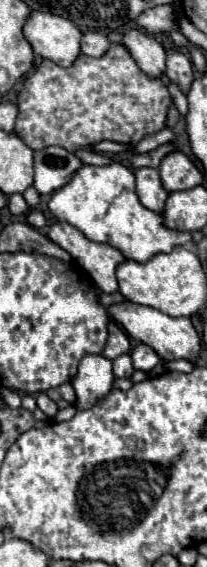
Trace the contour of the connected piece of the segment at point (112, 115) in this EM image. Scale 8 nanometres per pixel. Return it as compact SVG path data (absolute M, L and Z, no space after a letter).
M111 44L103 58L81 54L69 68L43 60L25 80L17 100L17 136L33 150L61 146L69 152L99 140L137 144L147 134L159 132L167 120L171 96L161 80L145 76L121 44Z

